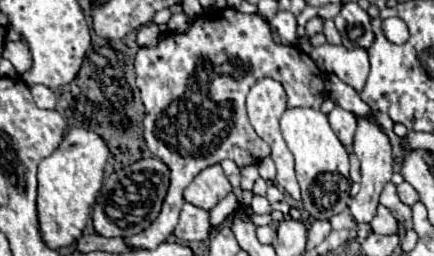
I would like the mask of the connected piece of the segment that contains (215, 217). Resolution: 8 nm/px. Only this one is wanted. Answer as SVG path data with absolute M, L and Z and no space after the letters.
M230 193L228 197L224 197L212 211L210 211L210 225L216 229L224 223L224 219L238 207L238 199L234 193Z

